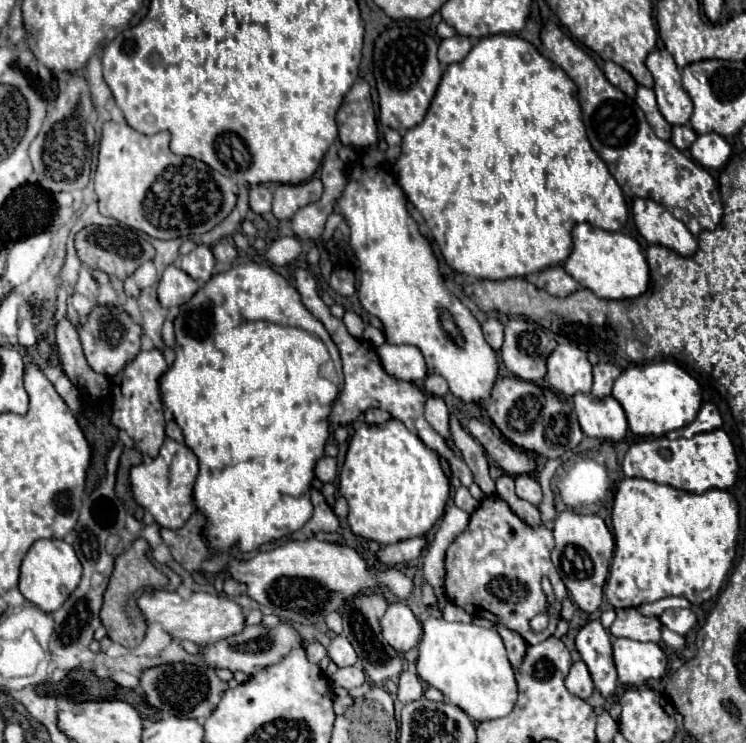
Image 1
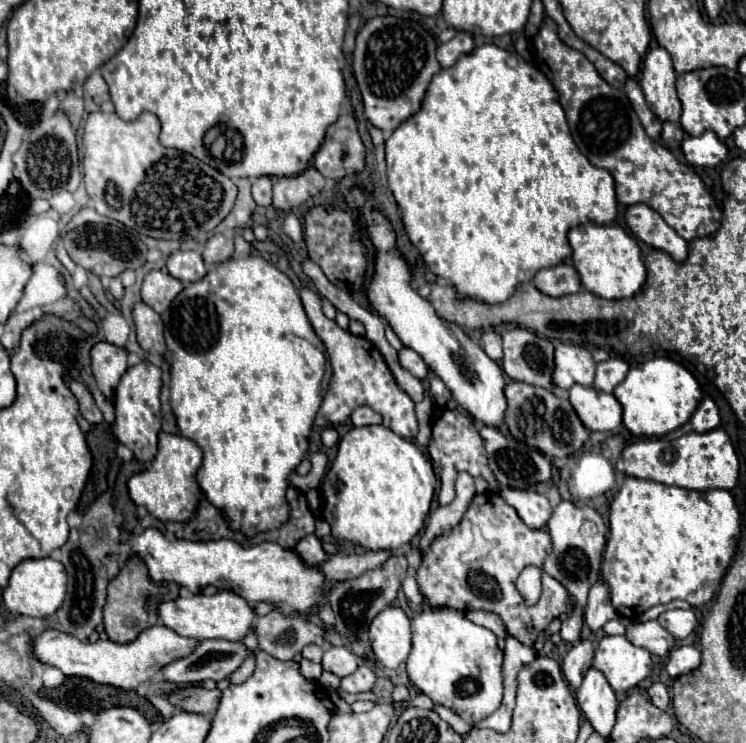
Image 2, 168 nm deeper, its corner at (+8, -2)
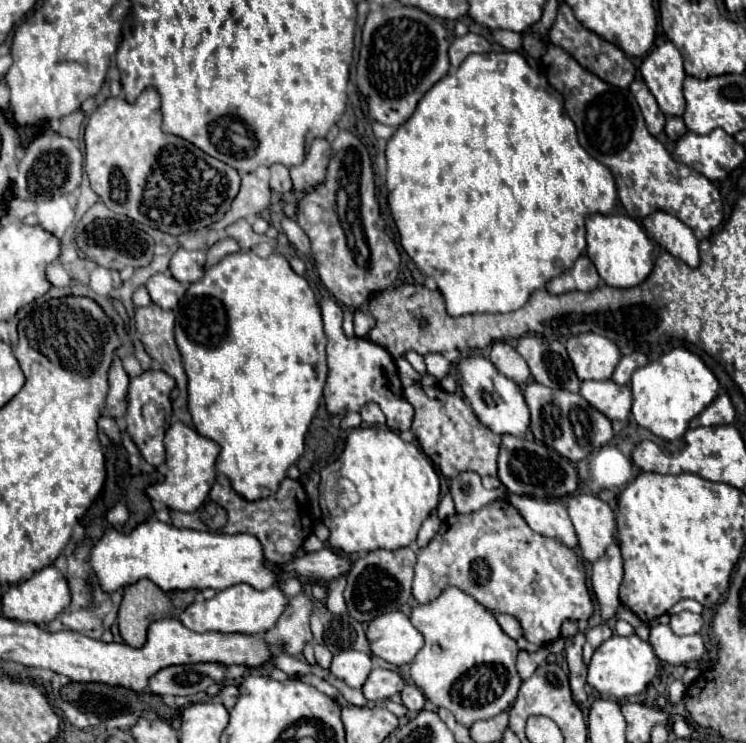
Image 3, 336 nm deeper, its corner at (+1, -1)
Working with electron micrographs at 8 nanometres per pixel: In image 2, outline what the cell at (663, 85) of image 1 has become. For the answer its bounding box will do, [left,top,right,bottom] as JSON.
[640,48,682,122]

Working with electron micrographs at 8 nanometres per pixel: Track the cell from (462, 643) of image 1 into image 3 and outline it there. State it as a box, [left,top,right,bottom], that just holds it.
[411,587,521,727]

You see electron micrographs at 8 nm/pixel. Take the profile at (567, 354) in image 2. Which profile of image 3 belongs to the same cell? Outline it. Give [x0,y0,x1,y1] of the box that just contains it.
[566,333,621,381]

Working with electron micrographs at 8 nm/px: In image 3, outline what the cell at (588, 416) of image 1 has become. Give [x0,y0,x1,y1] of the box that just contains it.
[579,381,631,421]

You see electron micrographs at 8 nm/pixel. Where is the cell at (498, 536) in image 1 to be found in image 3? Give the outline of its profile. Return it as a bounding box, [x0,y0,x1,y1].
[413,499,593,645]

